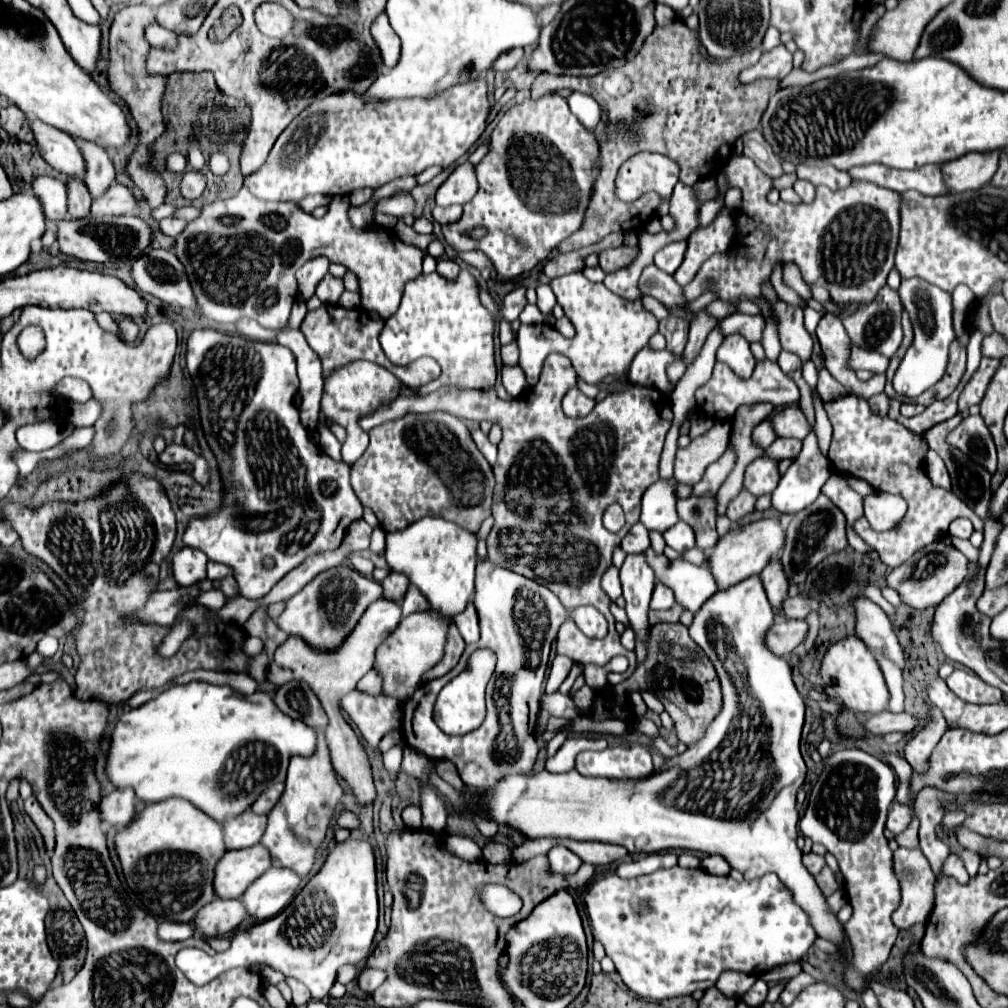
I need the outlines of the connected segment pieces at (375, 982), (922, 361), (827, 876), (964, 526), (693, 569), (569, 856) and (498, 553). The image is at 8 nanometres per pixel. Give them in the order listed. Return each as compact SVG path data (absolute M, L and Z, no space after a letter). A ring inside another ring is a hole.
M364 969L358 977L358 985L360 989L364 989L366 993L374 993L382 983L386 981L386 971L382 969Z
M916 277L910 281L902 281L898 293L912 321L914 341L894 375L894 389L896 393L906 397L918 397L926 389L934 387L946 373L948 347L956 339L952 329L952 297L938 289L936 285L928 285L926 281L920 281Z
M828 867L822 869L822 873L816 877L816 883L818 883L820 891L824 893L824 897L830 897L830 895L842 888L842 885L836 881L834 873Z
M960 517L960 519L954 519L950 529L948 529L950 535L954 537L960 537L960 539L970 539L970 535L974 533L974 527L972 527L972 521L966 519L966 517Z
M652 551L644 553L652 565L656 579L670 587L676 595L676 603L696 613L716 591L716 579L710 569L692 565L688 561L670 561L664 555Z
M556 845L550 853L548 853L548 859L550 859L550 867L552 871L556 873L576 873L578 867L582 865L582 859L578 855L574 855L568 847L564 845Z
M550 355L550 357L544 361L544 369L542 369L540 381L538 381L534 387L528 387L518 399L502 401L502 399L496 397L494 389L490 389L490 391L478 391L478 389L442 387L442 389L438 389L438 391L434 391L434 393L430 393L430 395L424 395L424 397L396 397L396 399L392 399L390 403L384 401L384 403L380 405L380 409L376 407L376 409L374 409L372 413L368 413L366 417L364 417L364 415L360 417L360 427L362 427L364 431L370 431L370 429L376 427L376 425L382 425L382 423L386 423L386 421L394 421L394 419L404 417L404 413L432 413L432 411L448 411L448 413L452 413L452 415L456 415L456 417L470 419L470 421L474 419L474 421L478 421L478 423L484 421L484 417L488 417L490 421L498 421L498 423L502 425L502 433L504 433L504 435L502 435L502 441L500 441L500 445L498 445L498 463L494 465L496 489L494 489L492 515L494 515L496 523L494 523L494 527L492 527L492 531L490 531L490 535L488 535L488 539L486 539L486 543L488 543L488 557L490 557L490 561L496 561L496 565L506 565L508 569L512 569L512 571L516 571L516 573L520 573L520 575L524 575L524 577L530 577L530 579L534 579L536 583L542 583L542 585L548 587L552 593L556 593L556 597L562 601L562 605L564 605L566 609L576 609L576 607L582 607L582 605L594 605L594 607L608 619L608 635L606 635L604 639L590 639L590 637L586 637L580 629L576 629L574 623L566 621L566 623L560 627L560 631L558 631L556 651L558 651L558 655L568 655L574 663L580 663L580 665L594 663L594 665L605 666L614 655L624 655L629 661L628 671L624 671L624 673L607 674L607 681L610 681L612 685L616 685L616 683L626 681L626 679L634 673L634 669L636 669L636 655L620 645L620 635L618 635L616 629L614 629L614 617L612 617L612 613L610 613L610 603L612 603L612 599L610 599L610 597L604 593L604 589L600 587L600 579L602 579L604 571L612 565L612 553L614 553L614 549L620 545L622 537L630 531L630 527L632 527L632 525L638 521L638 517L640 517L640 497L642 497L642 493L644 493L652 483L658 481L658 461L660 461L660 453L662 453L662 447L664 447L666 433L668 433L670 427L672 427L672 405L670 405L670 397L666 397L664 393L660 393L656 387L646 387L646 385L640 385L640 383L630 383L624 391L612 393L612 395L606 397L604 401L598 401L598 405L592 409L590 415L586 415L586 417L582 417L582 419L574 419L574 417L568 417L568 415L562 411L562 407L560 407L560 401L562 401L564 393L566 393L572 385L576 385L576 371L574 371L572 363L570 363L564 355ZM510 491L540 491L540 495L534 495L534 503L532 503L528 515L518 515L516 511L510 511L510 503L506 501L506 499L510 499ZM612 503L618 503L618 505L624 509L624 515L626 515L626 525L624 525L618 533L610 533L610 531L602 525L602 515L604 515L606 507L610 507Z

